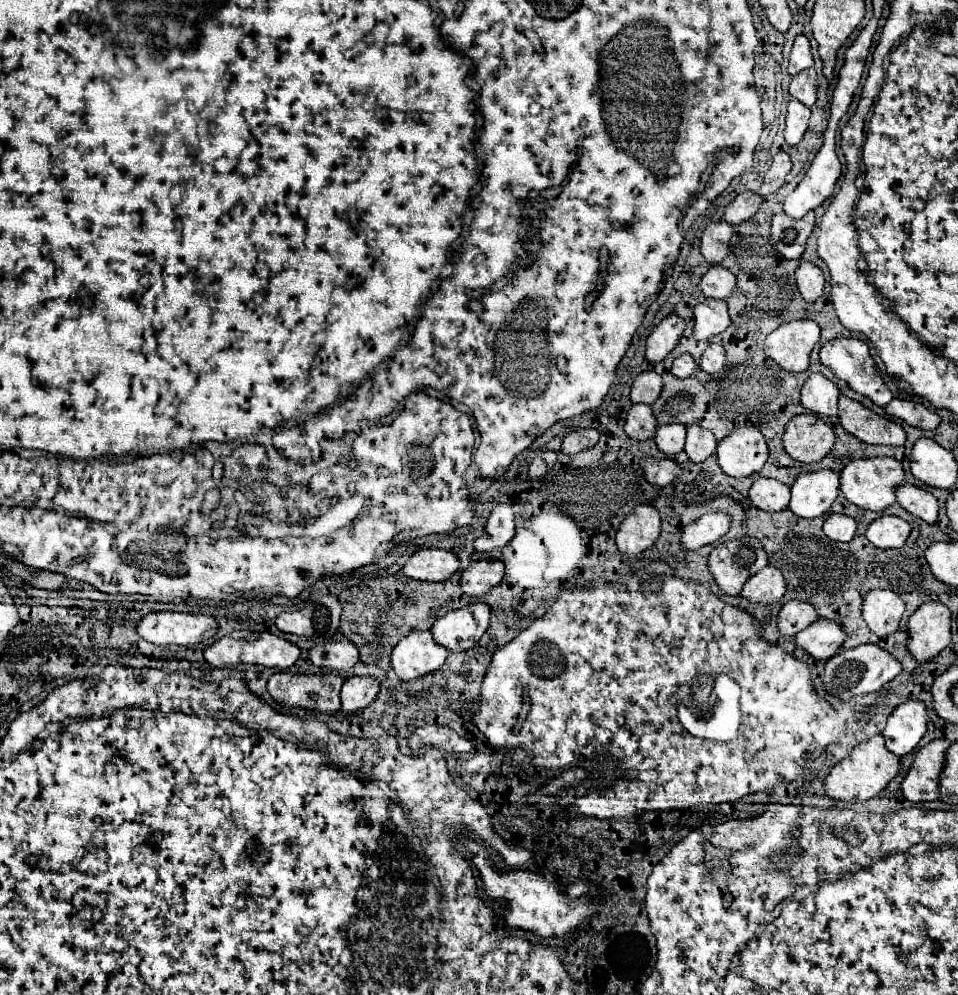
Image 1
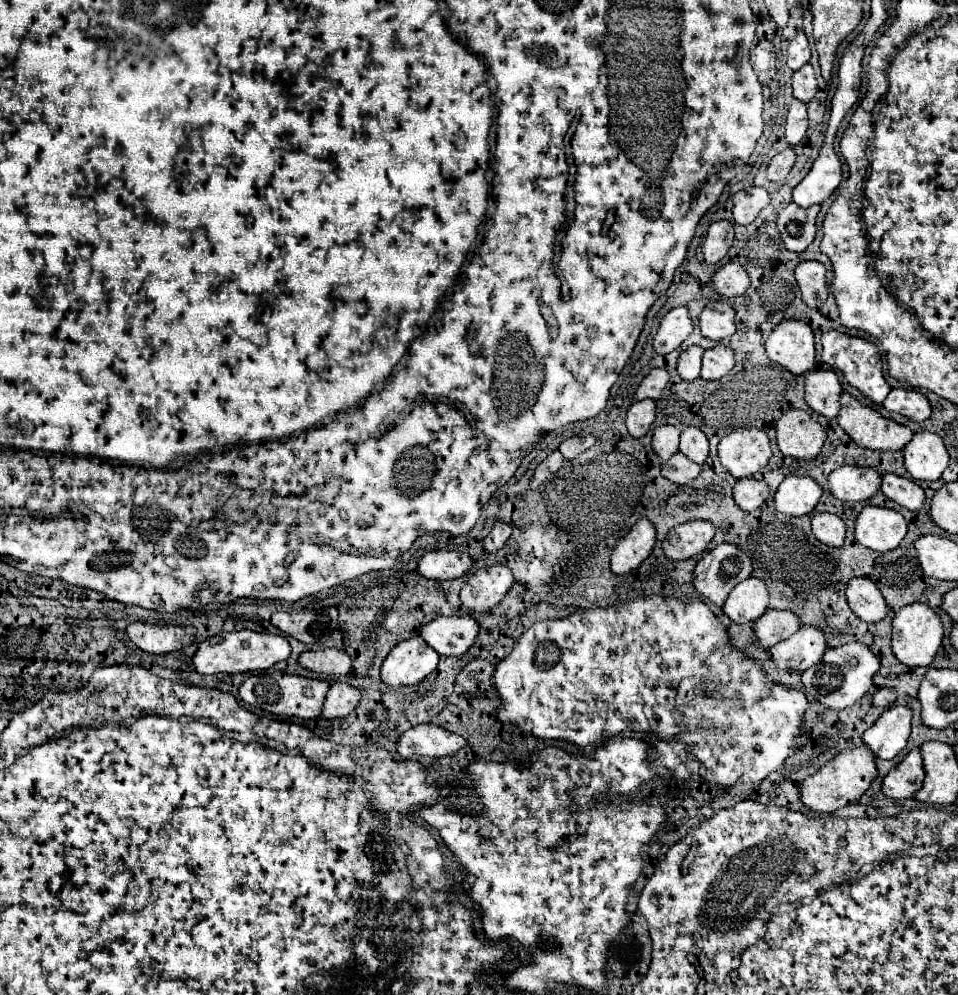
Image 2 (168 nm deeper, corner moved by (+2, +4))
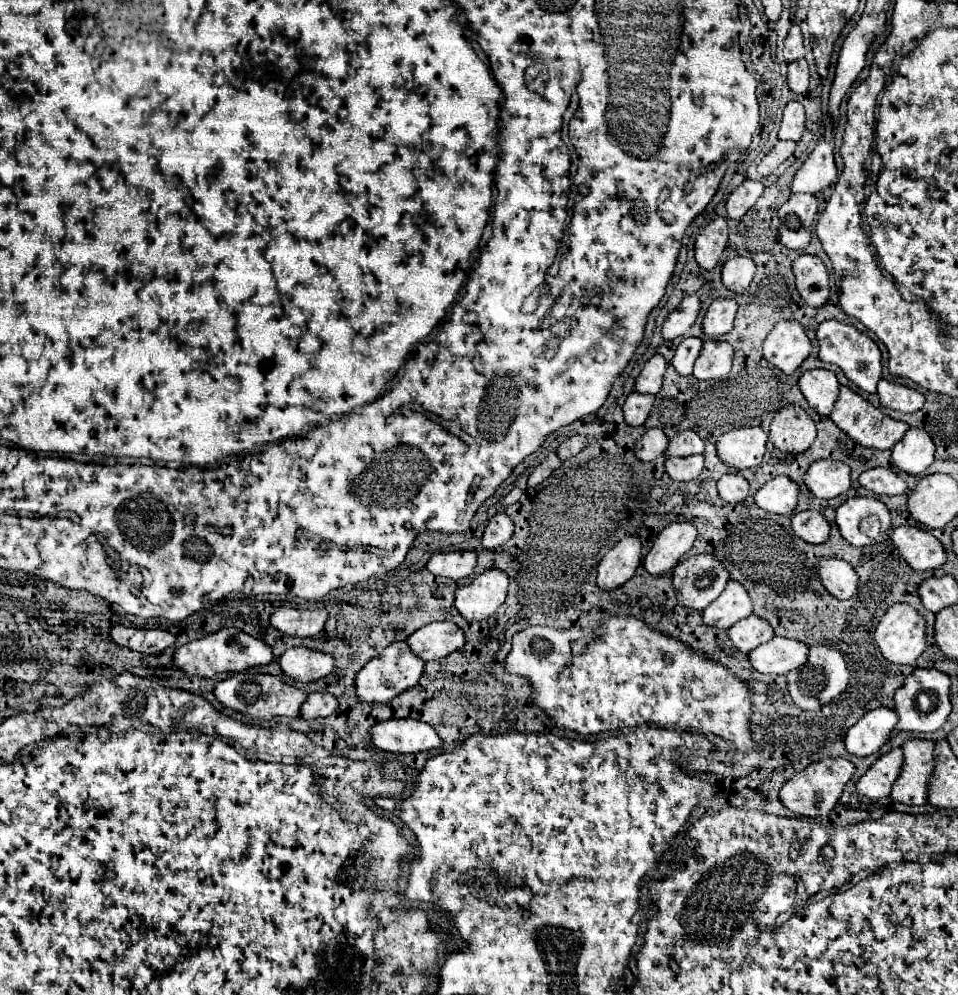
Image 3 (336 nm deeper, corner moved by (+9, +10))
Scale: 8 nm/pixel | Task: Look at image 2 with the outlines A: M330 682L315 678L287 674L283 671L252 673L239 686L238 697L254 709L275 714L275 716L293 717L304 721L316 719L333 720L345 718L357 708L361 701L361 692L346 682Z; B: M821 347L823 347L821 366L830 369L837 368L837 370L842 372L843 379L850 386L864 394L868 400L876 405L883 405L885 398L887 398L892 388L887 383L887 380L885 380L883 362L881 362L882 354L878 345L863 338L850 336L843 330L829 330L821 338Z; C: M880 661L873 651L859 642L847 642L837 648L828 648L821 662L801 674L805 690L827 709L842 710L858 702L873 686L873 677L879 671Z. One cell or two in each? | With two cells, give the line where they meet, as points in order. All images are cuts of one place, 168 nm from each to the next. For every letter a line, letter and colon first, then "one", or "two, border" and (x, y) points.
A: two, border (330, 685), (322, 701), (320, 718)
B: one
C: one

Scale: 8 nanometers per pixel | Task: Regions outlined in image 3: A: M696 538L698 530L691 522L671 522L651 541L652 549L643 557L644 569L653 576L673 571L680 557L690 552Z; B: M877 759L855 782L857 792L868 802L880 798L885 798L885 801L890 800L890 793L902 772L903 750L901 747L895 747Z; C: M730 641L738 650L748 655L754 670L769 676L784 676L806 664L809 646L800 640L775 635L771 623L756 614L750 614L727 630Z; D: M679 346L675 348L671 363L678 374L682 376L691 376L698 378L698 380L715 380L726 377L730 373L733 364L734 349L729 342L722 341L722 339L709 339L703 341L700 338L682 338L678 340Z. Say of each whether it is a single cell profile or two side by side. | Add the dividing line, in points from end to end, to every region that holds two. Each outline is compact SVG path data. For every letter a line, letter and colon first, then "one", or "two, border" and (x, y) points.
A: one
B: one
C: two, border (775, 635), (767, 641), (760, 643), (746, 654)
D: two, border (703, 341), (692, 365), (693, 374)

